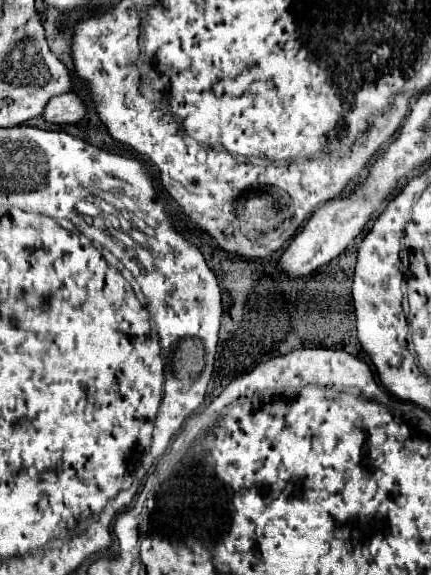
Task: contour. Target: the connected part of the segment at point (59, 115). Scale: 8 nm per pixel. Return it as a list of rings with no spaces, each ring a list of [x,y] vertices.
[[[74,92],[56,96],[44,110],[44,120],[52,124],[76,124],[86,116],[86,104]]]

